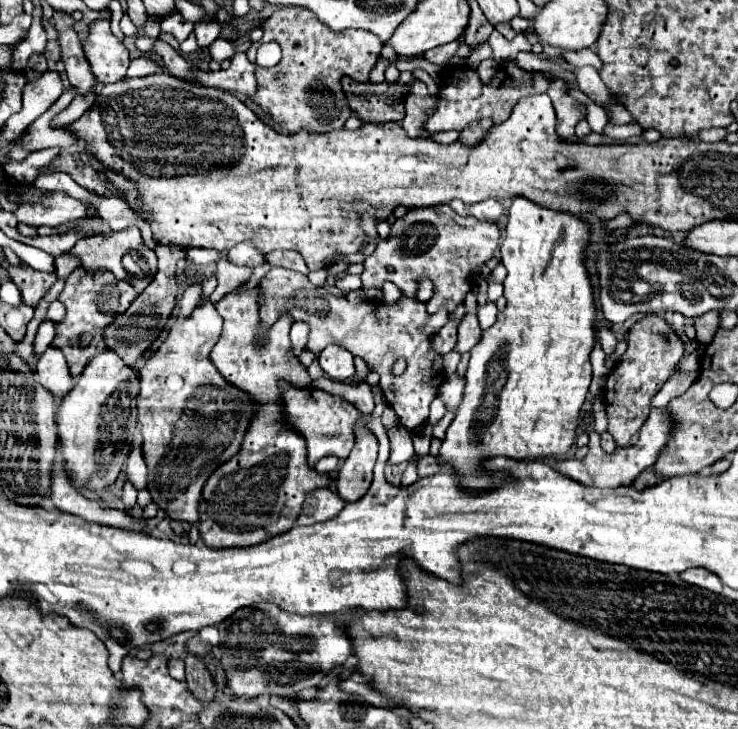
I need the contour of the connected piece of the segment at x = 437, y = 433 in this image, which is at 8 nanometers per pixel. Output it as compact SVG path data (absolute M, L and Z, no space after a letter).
M448 411L443 418L432 428L432 434L434 434L434 438L438 438L438 440L442 440L444 438L444 434L446 434L446 428L450 426L452 420L455 415L453 412Z

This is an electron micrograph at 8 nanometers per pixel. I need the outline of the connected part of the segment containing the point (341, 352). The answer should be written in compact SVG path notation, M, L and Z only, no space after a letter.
M328 346L320 352L320 368L326 372L328 378L336 382L344 382L354 376L354 358L348 350L340 346Z

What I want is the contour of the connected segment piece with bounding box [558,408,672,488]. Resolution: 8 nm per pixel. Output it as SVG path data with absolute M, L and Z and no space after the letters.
M652 408L650 412L650 418L644 422L642 430L640 430L640 438L634 446L630 448L618 448L614 454L606 454L602 448L600 448L600 434L592 430L589 435L589 452L582 458L582 460L562 460L560 462L560 472L564 476L570 476L574 480L578 480L580 484L586 484L586 486L596 486L596 488L618 488L620 484L632 484L636 478L638 478L638 472L650 468L660 450L666 446L668 442L668 436L672 432L672 420L670 420L670 414L668 410L660 410L660 408Z

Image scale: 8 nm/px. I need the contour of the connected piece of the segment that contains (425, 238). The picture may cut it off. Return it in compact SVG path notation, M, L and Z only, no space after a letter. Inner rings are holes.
M438 208L414 210L418 216L414 224L406 226L402 236L390 236L386 240L380 240L374 254L370 254L364 262L362 284L364 288L382 288L386 280L394 284L408 284L408 272L410 278L416 276L416 272L412 274L412 268L426 268L426 276L434 282L434 296L430 302L426 302L426 308L448 308L451 316L454 308L464 302L464 284L472 284L470 280L474 268L482 266L488 258L494 256L500 242L500 230L494 222L480 222L476 218L468 218L468 226L460 226L448 218L438 218L436 210ZM388 266L392 266L394 272L388 272Z

